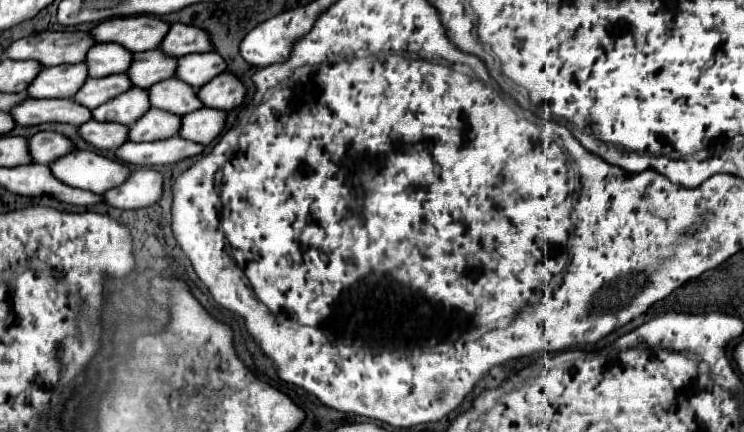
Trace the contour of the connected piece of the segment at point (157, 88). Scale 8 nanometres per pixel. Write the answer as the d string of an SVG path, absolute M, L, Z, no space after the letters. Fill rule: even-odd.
M170 77L166 81L160 81L148 89L152 107L176 113L176 115L188 115L192 111L198 111L204 107L198 99L198 91L194 87L188 87L188 83Z

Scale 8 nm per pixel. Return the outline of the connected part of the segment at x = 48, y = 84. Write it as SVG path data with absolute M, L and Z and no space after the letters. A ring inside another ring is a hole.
M84 63L80 65L60 65L60 67L44 67L34 83L28 87L30 97L52 99L52 97L72 97L88 79L88 69Z

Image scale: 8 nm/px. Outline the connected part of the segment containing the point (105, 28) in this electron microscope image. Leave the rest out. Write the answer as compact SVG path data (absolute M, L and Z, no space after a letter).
M152 15L118 17L112 21L104 21L96 29L92 29L92 37L98 43L114 41L126 47L128 51L138 53L158 49L160 39L164 39L164 35L168 33L168 27L170 23Z

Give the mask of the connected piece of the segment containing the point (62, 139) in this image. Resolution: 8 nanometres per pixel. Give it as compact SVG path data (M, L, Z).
M40 131L30 139L30 153L34 161L44 165L54 163L56 159L68 155L72 149L76 149L74 141L56 131Z

